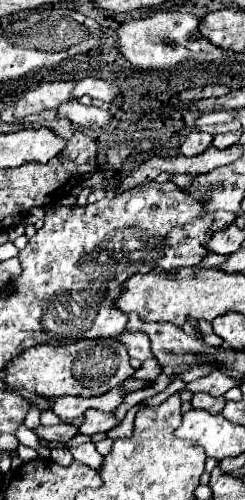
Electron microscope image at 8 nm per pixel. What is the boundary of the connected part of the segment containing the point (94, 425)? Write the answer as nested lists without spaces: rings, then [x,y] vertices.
[[[89,409],[85,413],[85,421],[79,429],[83,435],[95,435],[95,433],[107,433],[117,425],[119,425],[119,421],[117,421],[115,413],[103,413],[103,411]]]

